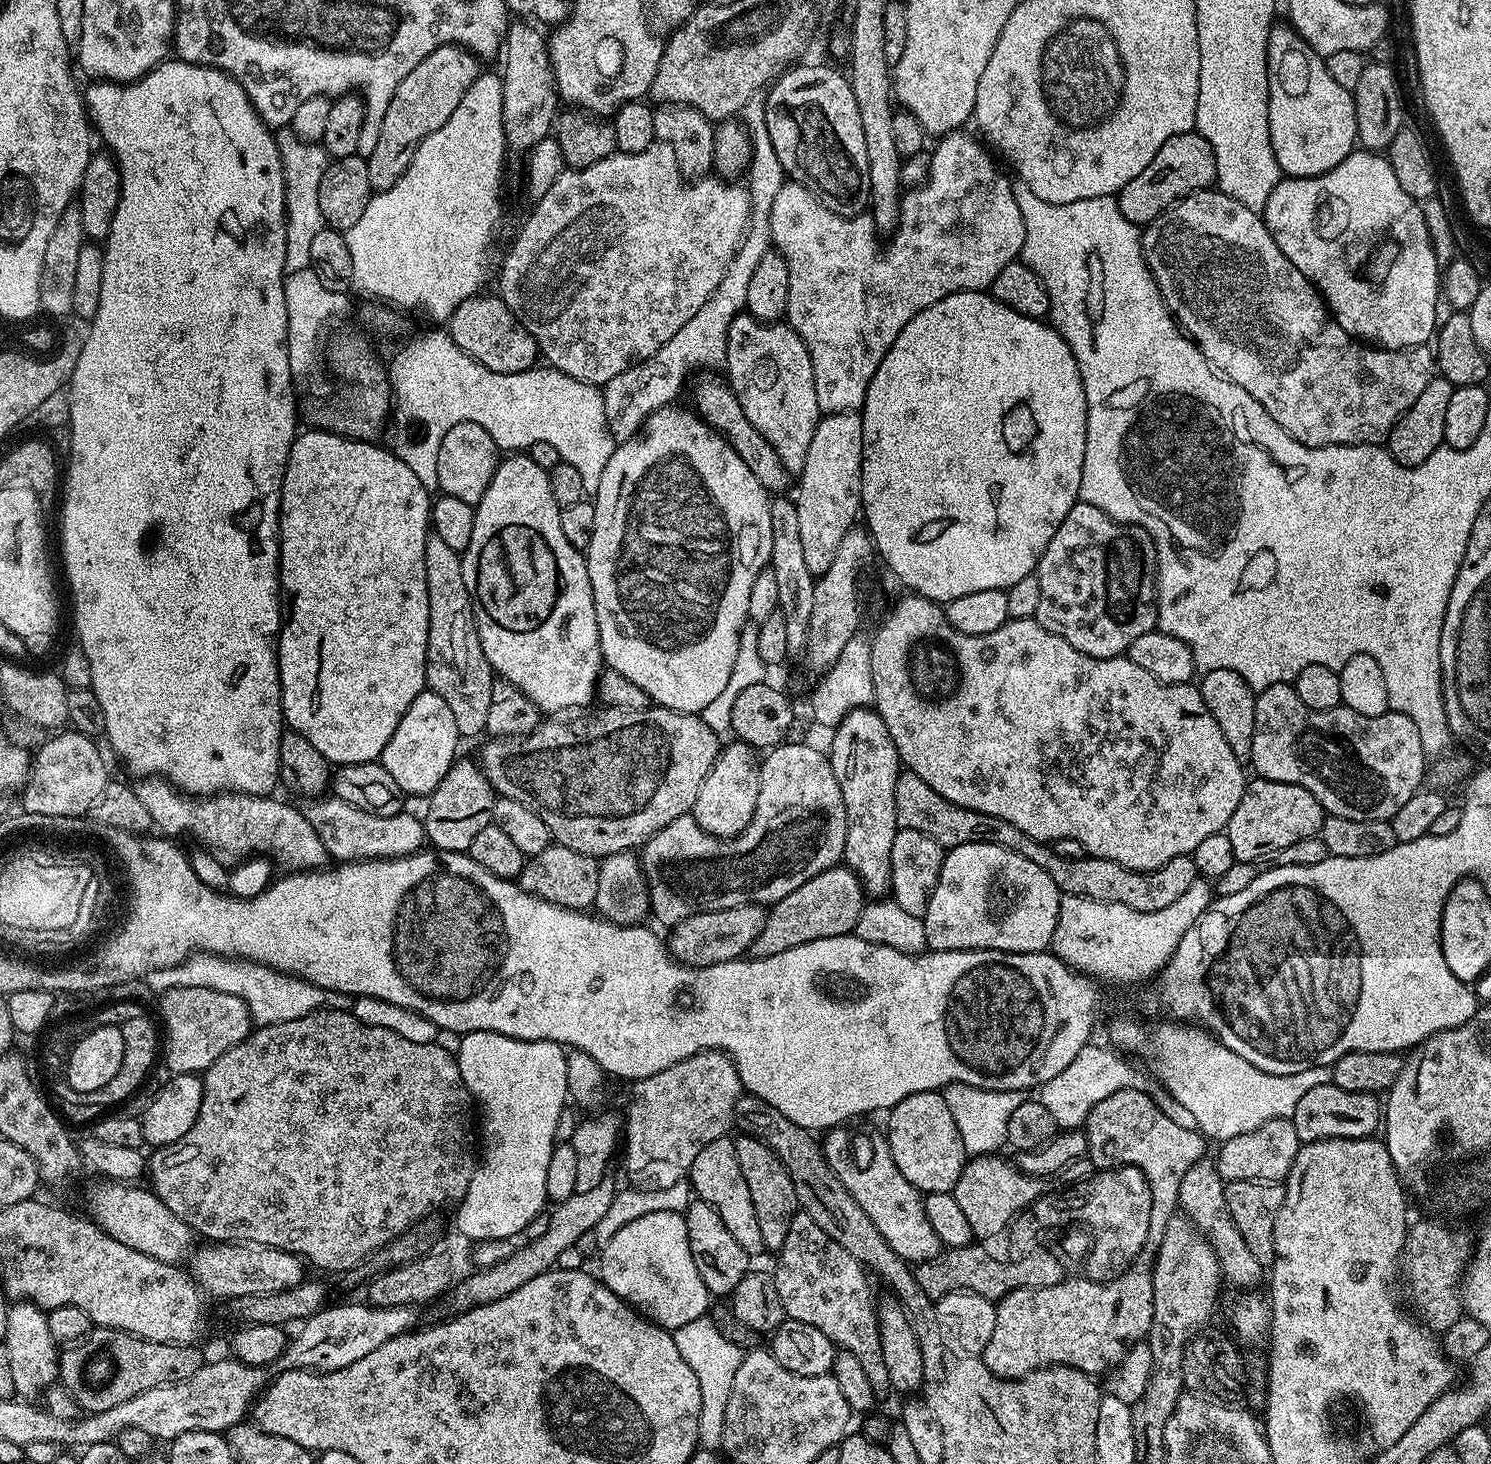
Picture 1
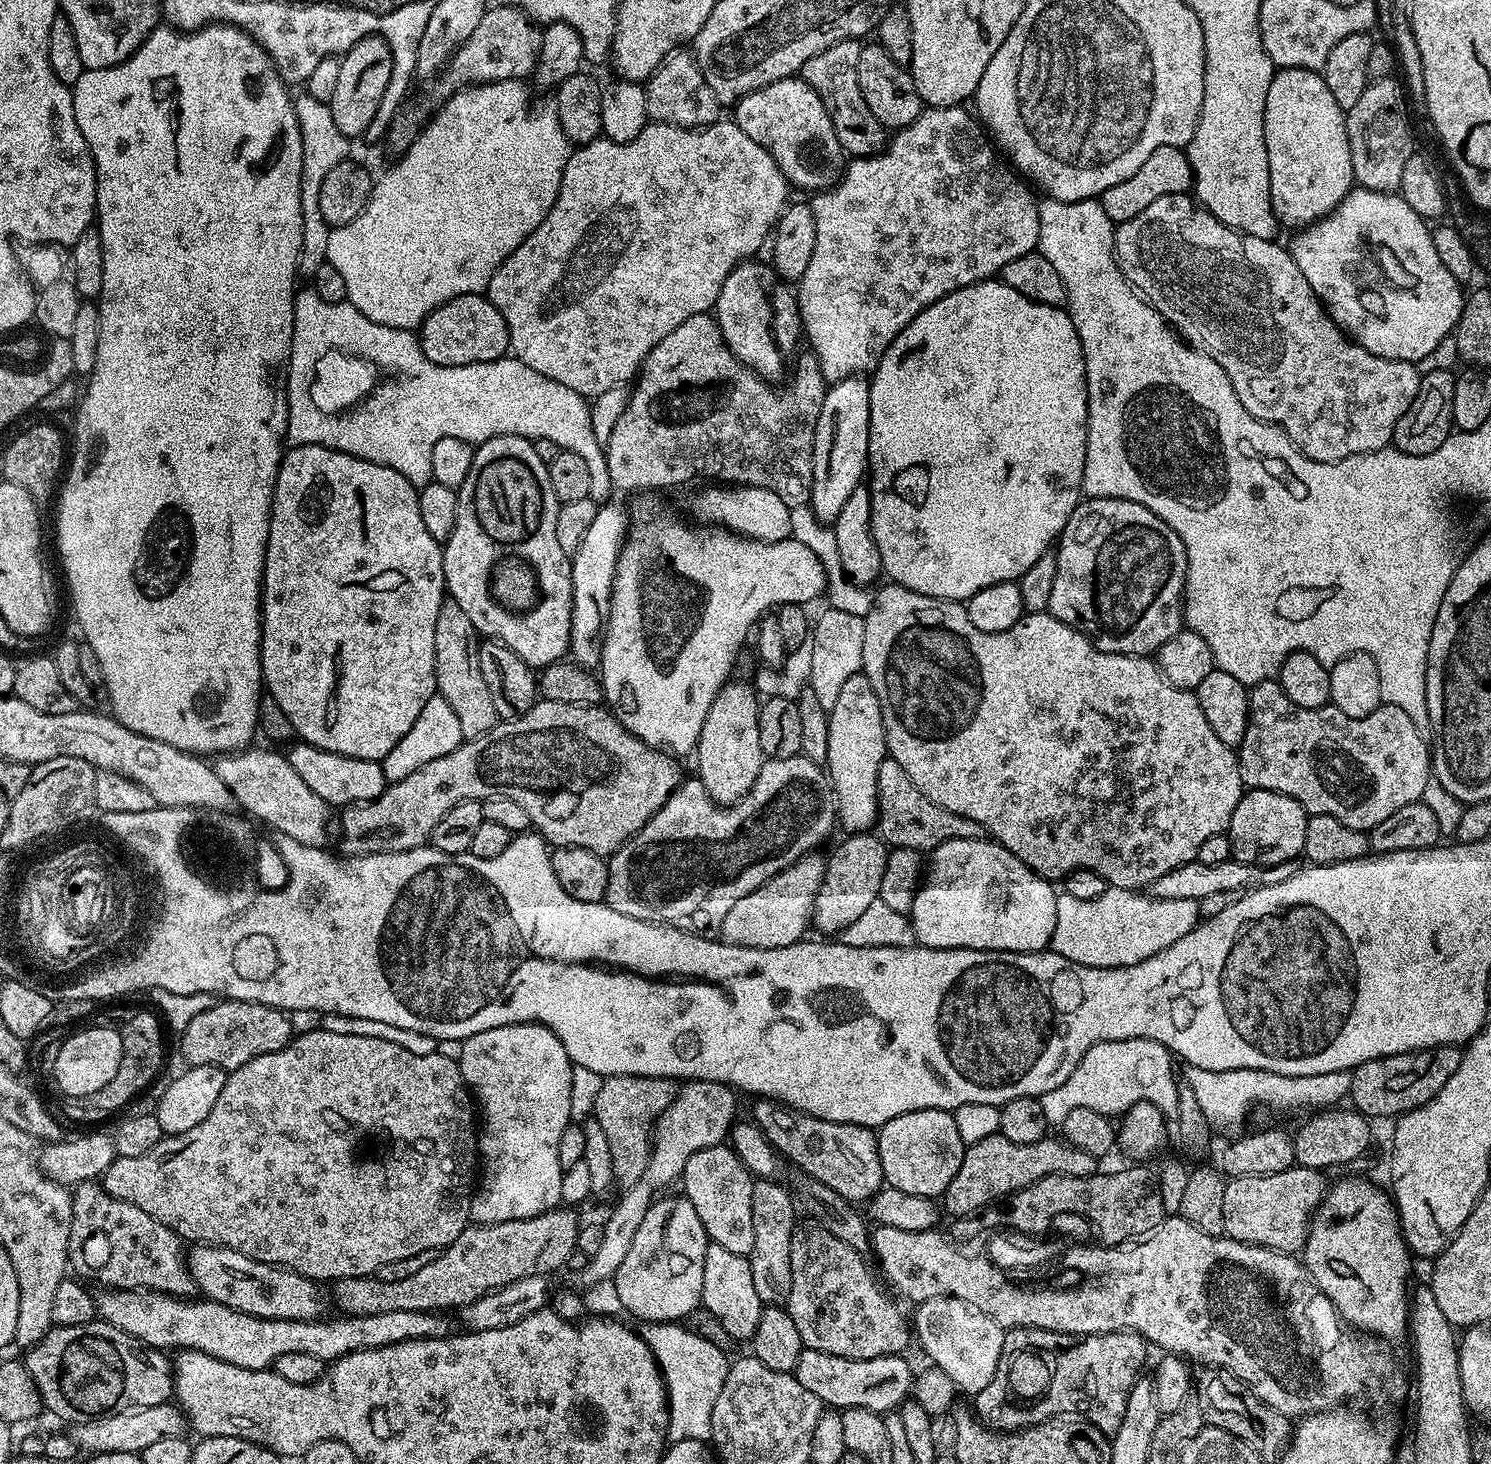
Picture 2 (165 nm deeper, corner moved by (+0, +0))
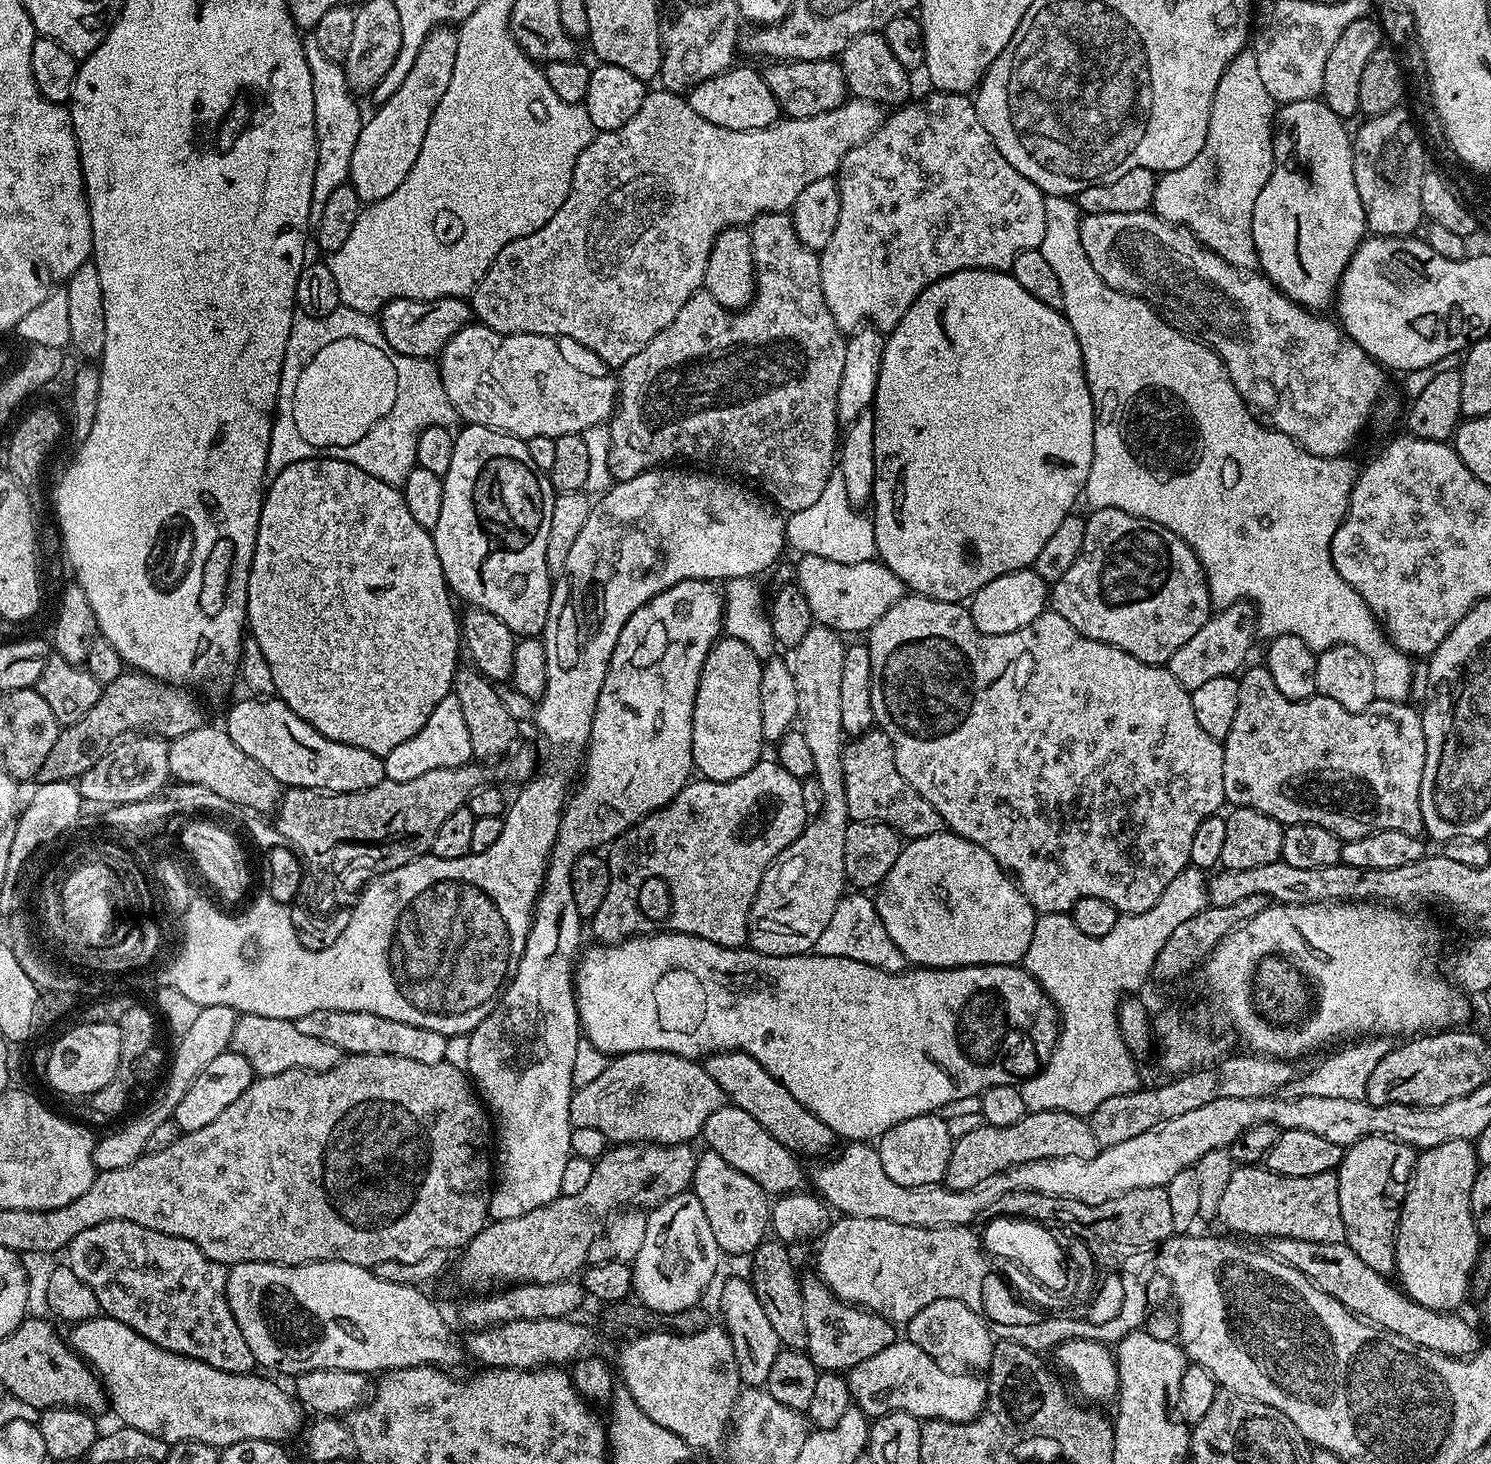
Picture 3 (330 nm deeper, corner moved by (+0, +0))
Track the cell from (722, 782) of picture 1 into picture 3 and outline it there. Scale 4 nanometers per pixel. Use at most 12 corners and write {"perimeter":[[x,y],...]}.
{"perimeter":[[724,636],[702,666],[692,762],[730,782],[762,759],[763,663]]}

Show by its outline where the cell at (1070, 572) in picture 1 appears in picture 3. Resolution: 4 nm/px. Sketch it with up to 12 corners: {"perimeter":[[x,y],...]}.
{"perimeter":[[1117,508],[1087,513],[1050,608],[1167,665],[1213,615],[1194,550]]}

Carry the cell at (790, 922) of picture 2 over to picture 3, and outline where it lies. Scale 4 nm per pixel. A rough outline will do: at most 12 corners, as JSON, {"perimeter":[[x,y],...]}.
{"perimeter":[[841,633],[790,649],[822,810],[760,880],[747,943],[811,953],[845,895]]}

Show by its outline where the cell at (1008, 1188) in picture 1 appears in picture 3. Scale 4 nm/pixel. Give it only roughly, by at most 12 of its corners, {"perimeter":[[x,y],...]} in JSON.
{"perimeter":[[1029,1112],[981,1123],[953,1143],[951,1192],[1019,1164],[1089,1160],[1100,1150],[1085,1117]]}

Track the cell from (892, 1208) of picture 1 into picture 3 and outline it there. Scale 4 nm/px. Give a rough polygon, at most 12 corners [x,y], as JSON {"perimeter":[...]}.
{"perimeter":[[745,1052],[703,1061],[727,1103],[793,1153],[836,1135]]}

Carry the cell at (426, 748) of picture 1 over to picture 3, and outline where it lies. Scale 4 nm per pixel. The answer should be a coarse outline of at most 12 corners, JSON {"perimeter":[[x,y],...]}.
{"perimeter":[[455,694],[426,726],[383,757],[384,775],[410,782],[473,759]]}

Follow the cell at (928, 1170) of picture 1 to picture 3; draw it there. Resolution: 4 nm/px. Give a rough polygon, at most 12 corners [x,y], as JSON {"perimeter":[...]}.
{"perimeter":[[943,1115],[906,1118],[878,1141],[898,1186],[939,1185],[953,1143]]}

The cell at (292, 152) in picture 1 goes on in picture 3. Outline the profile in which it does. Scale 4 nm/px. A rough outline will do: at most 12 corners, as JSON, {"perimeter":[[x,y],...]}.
{"perimeter":[[303,42],[318,166],[310,214],[349,183],[362,115],[344,65]]}

